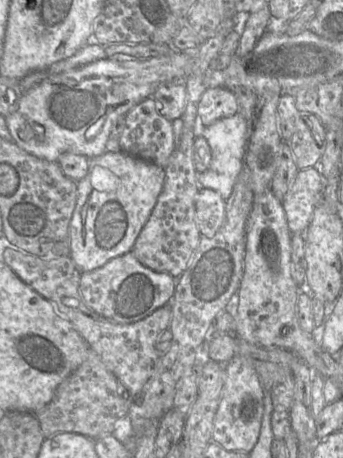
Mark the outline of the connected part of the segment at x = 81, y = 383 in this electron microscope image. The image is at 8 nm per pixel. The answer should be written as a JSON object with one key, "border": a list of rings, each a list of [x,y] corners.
{"border":[[[89,351],[83,363],[58,385],[52,400],[33,414],[40,423],[45,439],[63,432],[71,432],[87,436],[91,439],[98,439],[113,433],[116,421],[128,415],[131,401],[132,398],[128,391],[116,376],[106,368],[95,352]]]}

